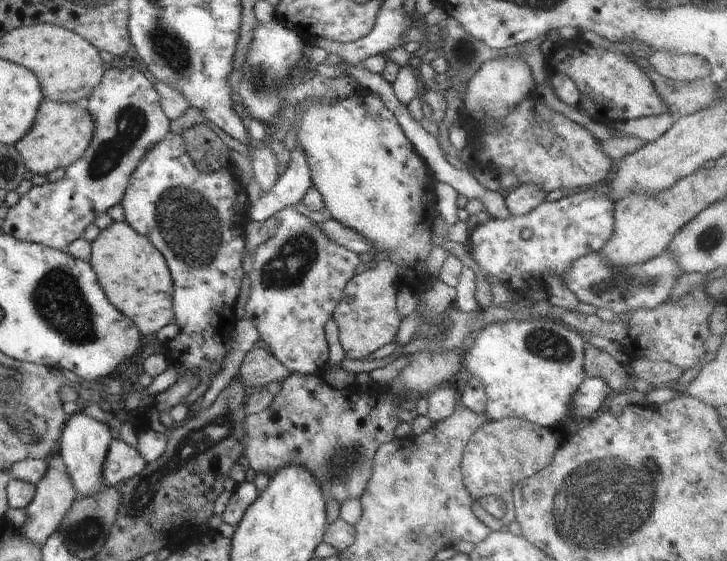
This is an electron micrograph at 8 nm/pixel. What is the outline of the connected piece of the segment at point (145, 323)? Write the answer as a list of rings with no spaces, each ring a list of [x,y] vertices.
[[[113,221],[111,226],[102,229],[98,237],[91,242],[91,257],[89,260],[94,269],[102,290],[108,300],[127,316],[139,330],[142,339],[154,337],[163,326],[173,322],[173,290],[174,283],[162,253],[141,234],[138,234],[126,221]]]

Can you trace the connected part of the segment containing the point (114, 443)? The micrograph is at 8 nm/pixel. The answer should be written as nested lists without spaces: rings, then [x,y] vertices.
[[[112,439],[102,465],[103,484],[119,486],[130,477],[140,474],[147,462],[136,448],[121,439]]]

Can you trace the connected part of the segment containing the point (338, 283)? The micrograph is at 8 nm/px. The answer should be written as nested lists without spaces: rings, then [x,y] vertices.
[[[301,206],[284,207],[275,216],[278,218],[275,234],[260,244],[254,253],[250,294],[244,306],[244,318],[254,323],[259,332],[260,344],[267,346],[284,368],[291,373],[322,375],[328,368],[329,358],[324,324],[333,316],[344,288],[356,274],[359,254],[330,240],[319,228],[316,217]]]

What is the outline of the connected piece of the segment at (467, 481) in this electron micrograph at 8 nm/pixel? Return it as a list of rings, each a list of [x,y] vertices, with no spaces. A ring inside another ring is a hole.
[[[508,417],[497,421],[488,421],[480,426],[470,437],[464,447],[461,460],[461,473],[465,489],[473,500],[471,509],[491,531],[500,531],[515,521],[513,489],[518,481],[530,478],[533,474],[543,471],[554,458],[560,443],[551,429],[533,425],[526,419]],[[486,496],[498,496],[504,500],[507,511],[502,518],[495,518],[480,505]]]

